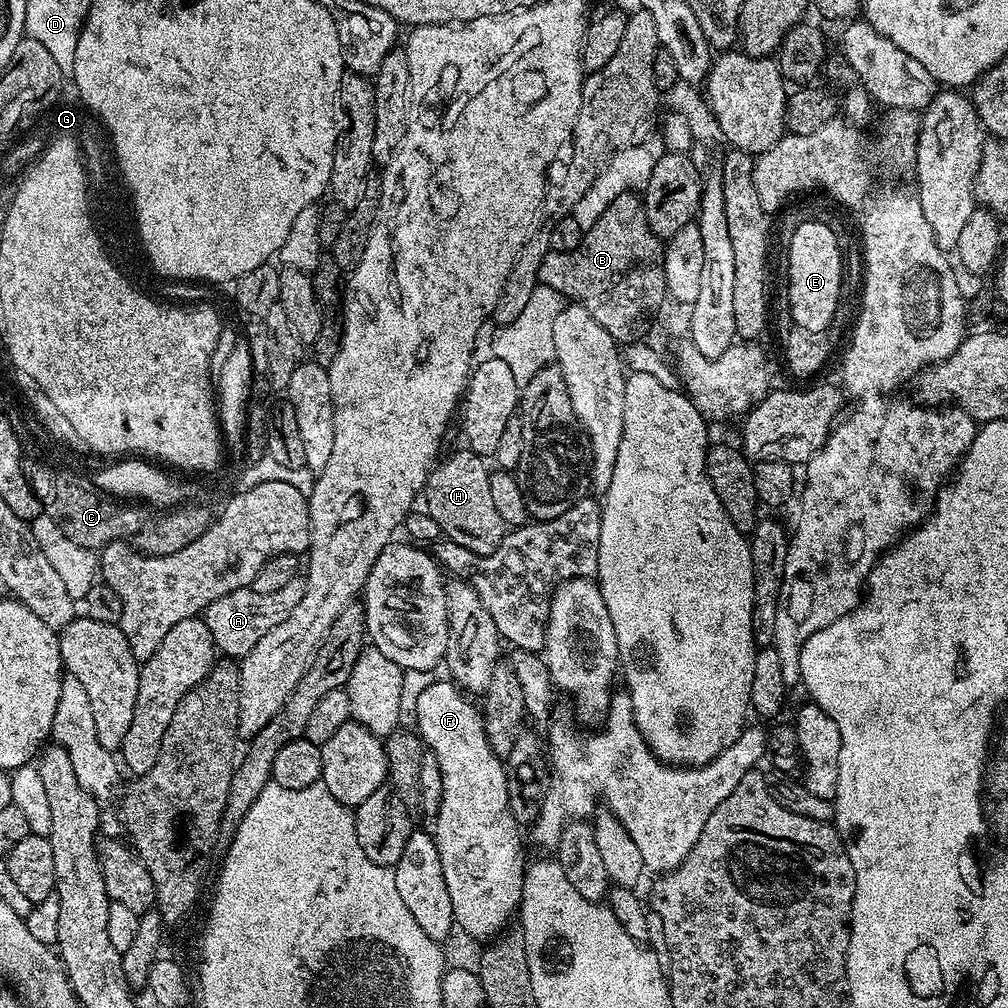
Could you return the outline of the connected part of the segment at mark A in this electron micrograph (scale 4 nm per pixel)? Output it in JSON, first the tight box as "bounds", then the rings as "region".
{"bounds":[202,583,301,658],"region":[[[293,583],[272,594],[258,594],[253,588],[234,590],[218,598],[218,602],[210,602],[210,606],[204,609],[202,618],[214,638],[217,653],[228,658],[243,658],[250,649],[258,646],[258,638],[262,638],[266,630],[278,626],[278,622],[288,617],[290,610],[294,610],[300,601],[300,593],[301,589]]]}

